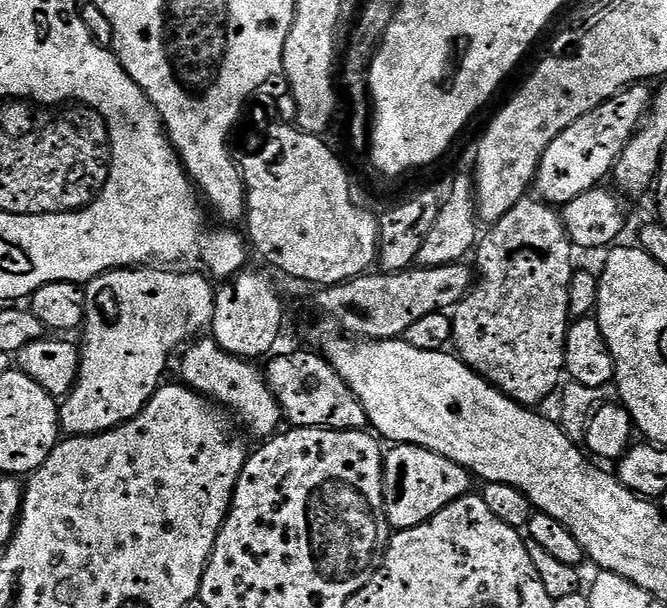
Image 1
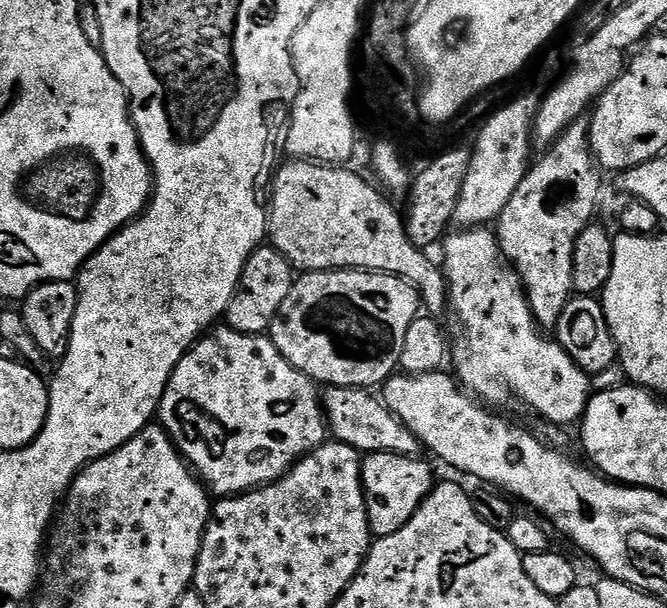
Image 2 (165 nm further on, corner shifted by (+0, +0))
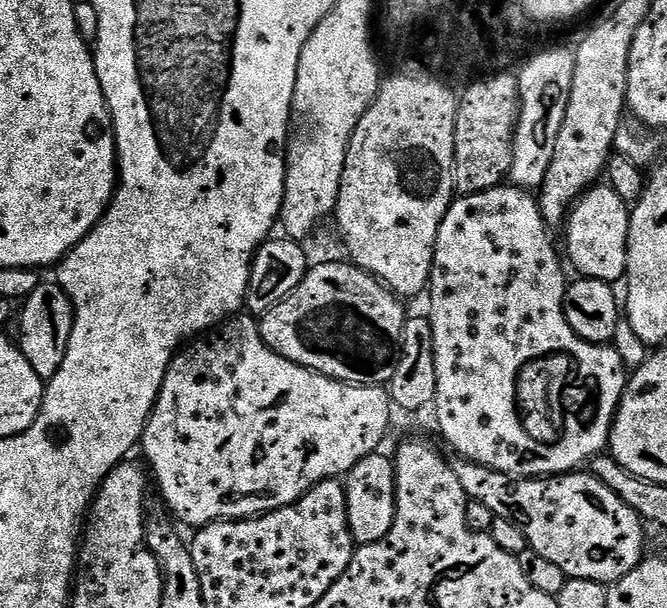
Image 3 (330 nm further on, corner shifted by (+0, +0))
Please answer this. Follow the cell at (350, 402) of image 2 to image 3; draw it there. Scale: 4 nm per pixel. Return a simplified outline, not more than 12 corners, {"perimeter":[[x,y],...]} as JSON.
{"perimeter":[[451,465],[573,580],[645,559],[645,521],[588,470],[513,478]]}

